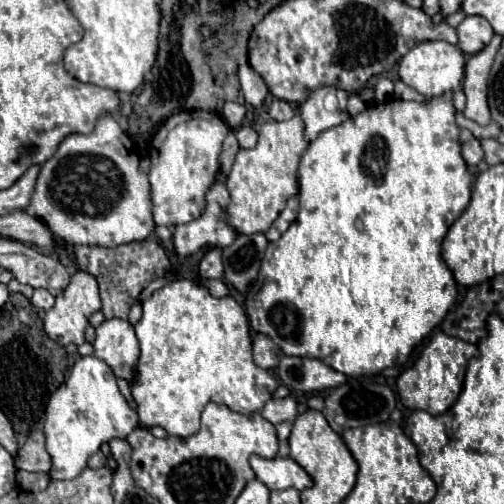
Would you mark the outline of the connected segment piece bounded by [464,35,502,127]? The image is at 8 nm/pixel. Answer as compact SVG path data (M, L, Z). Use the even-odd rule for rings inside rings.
M494 35L492 41L478 55L472 55L466 61L466 75L464 75L466 109L464 109L464 117L476 121L482 127L492 121L488 101L486 101L486 81L488 81L488 71L492 67L494 55L500 49L500 43L502 43L502 37Z

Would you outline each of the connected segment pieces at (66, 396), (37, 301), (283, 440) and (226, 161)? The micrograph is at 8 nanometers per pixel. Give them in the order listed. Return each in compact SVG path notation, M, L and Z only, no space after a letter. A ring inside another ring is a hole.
M86 355L80 357L70 377L52 393L46 405L46 449L52 457L52 479L74 479L86 469L88 459L100 451L102 443L108 443L114 437L128 437L128 433L138 425L136 411L120 395L116 377L106 361Z
M34 289L34 295L32 295L32 305L34 307L40 307L44 311L48 311L52 305L54 305L54 295L46 289Z
M284 421L284 423L278 423L276 425L278 443L280 443L278 457L288 457L288 435L290 435L290 429L292 429L292 423L290 421Z
M230 133L223 143L222 157L220 157L220 161L222 161L222 173L224 173L224 176L228 175L228 171L230 171L234 163L237 153L238 141L236 141L234 133Z

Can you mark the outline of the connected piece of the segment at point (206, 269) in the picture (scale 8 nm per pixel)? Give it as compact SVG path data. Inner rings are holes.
M210 249L200 261L200 277L204 279L220 279L222 277L222 251Z

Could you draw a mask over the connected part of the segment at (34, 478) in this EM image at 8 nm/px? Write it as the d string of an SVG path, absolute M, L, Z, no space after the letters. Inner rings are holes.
M16 471L16 483L22 491L44 491L50 483L48 473L26 473L26 471Z

